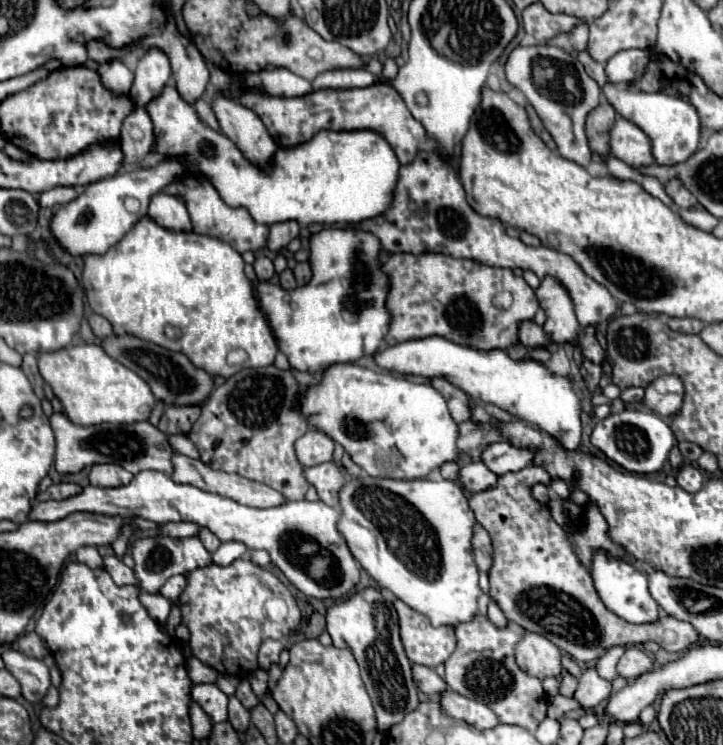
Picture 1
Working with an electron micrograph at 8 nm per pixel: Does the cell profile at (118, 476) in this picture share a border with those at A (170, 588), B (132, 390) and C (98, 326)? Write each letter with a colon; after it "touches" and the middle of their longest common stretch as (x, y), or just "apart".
A: apart
B: apart
C: apart

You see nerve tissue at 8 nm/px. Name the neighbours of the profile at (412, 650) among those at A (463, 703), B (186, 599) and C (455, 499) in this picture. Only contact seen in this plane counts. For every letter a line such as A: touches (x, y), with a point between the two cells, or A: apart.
A: apart
B: apart
C: touches (423, 614)

